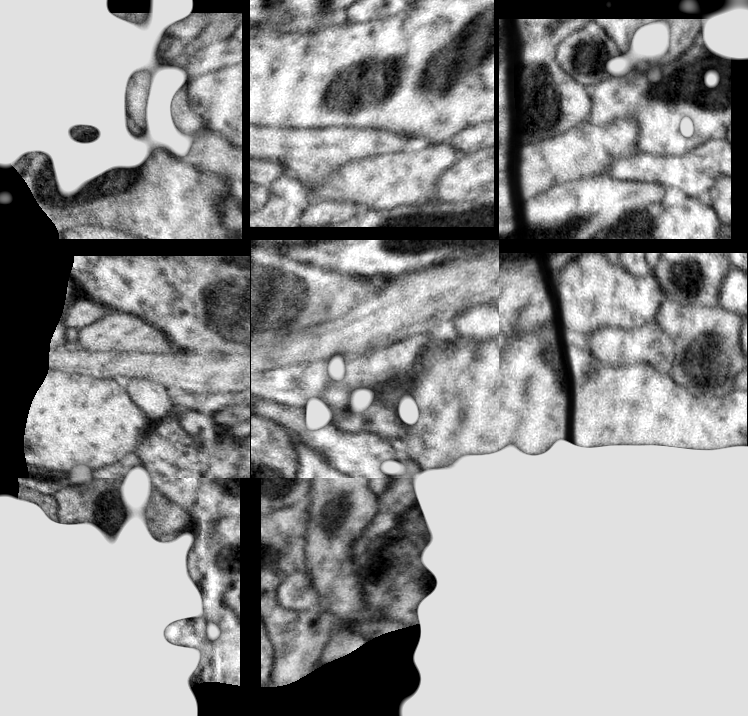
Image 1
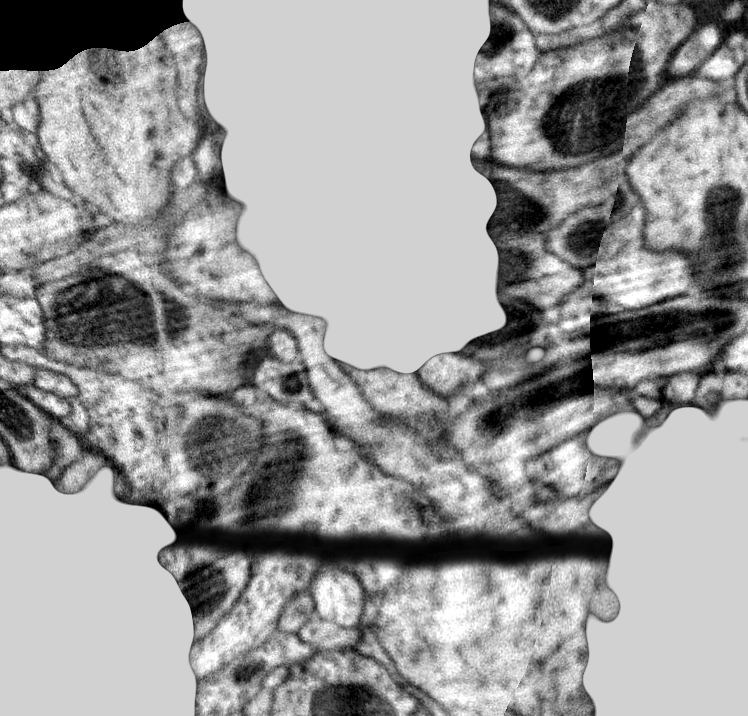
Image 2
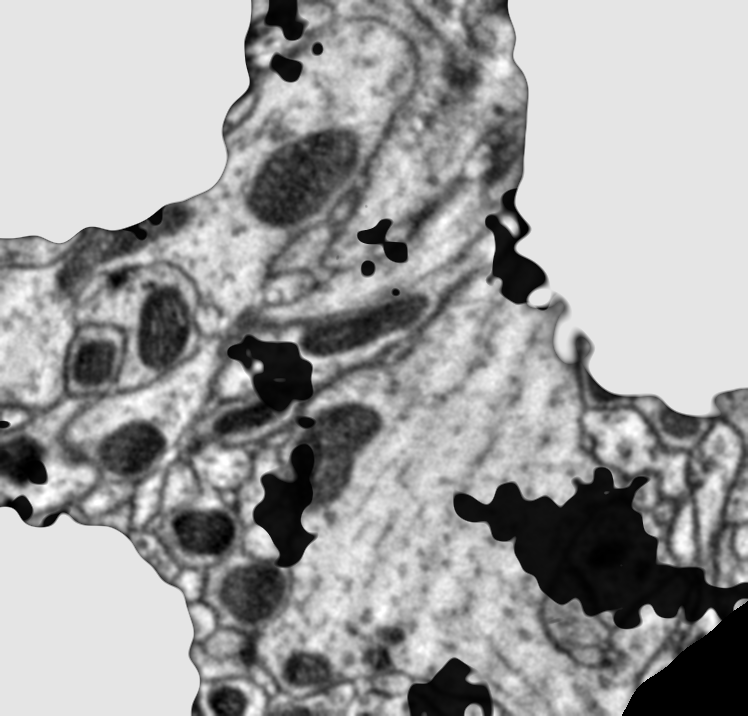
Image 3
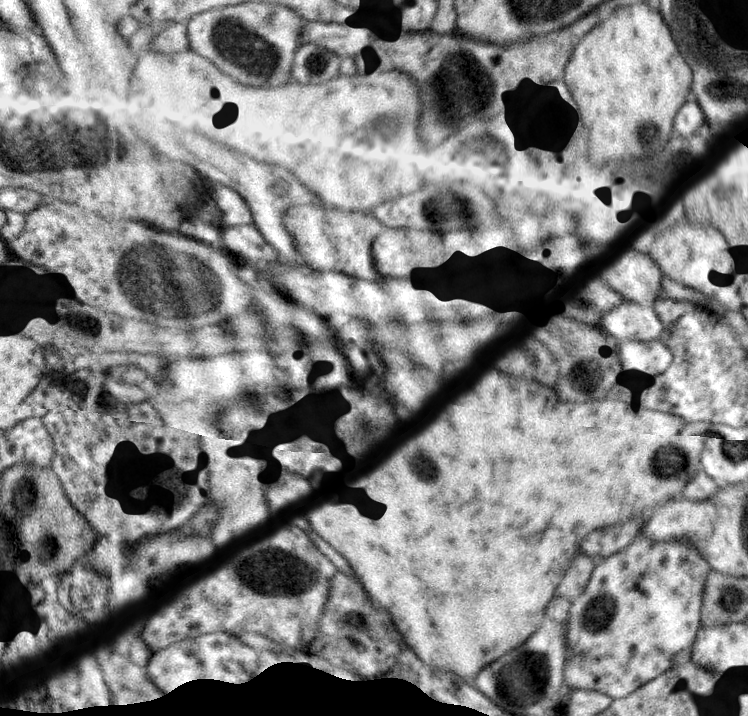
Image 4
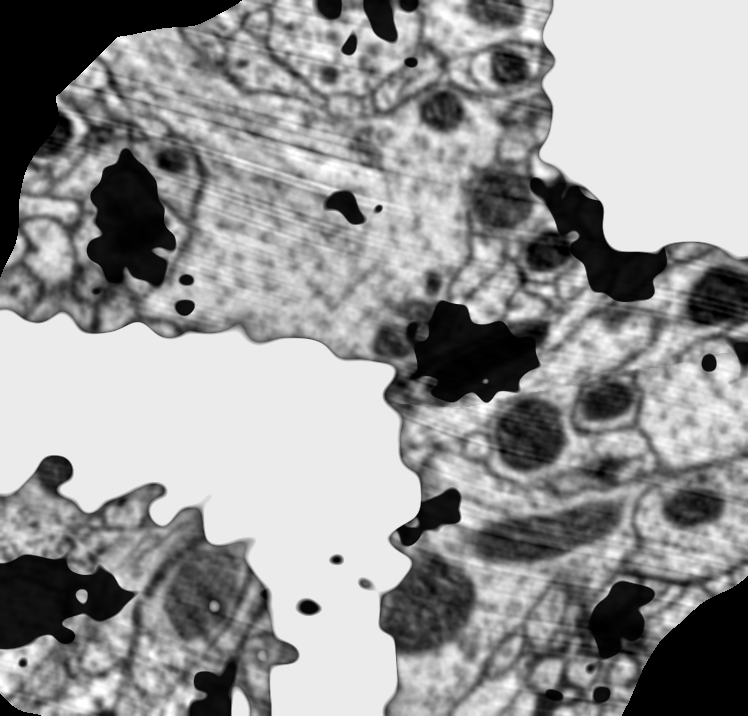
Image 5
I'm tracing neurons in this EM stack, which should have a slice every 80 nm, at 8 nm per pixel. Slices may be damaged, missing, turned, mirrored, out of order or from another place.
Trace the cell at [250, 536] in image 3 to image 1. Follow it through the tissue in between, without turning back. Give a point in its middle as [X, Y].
[654, 344]

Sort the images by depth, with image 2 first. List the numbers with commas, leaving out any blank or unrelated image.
2, 4, 1, 5, 3

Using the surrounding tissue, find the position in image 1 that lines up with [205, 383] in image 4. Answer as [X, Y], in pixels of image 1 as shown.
[311, 382]

